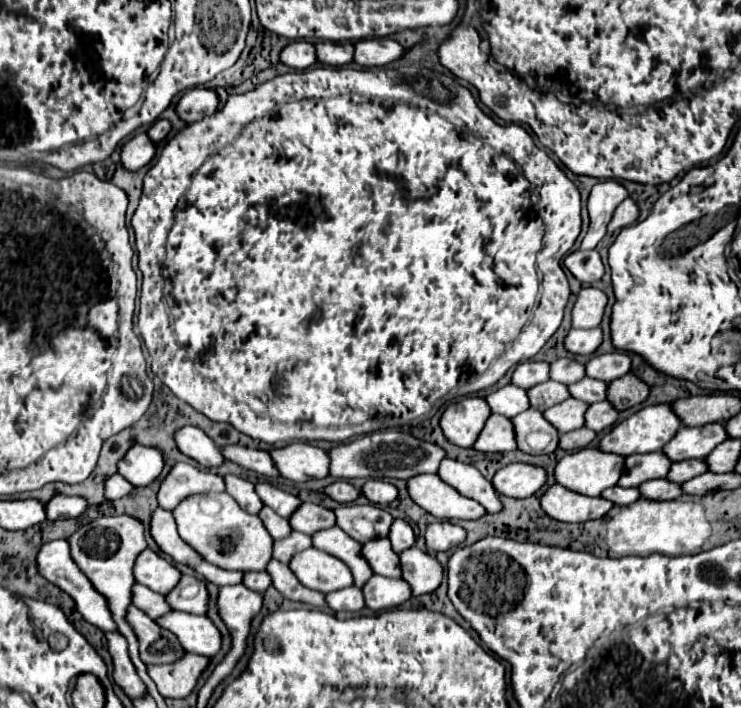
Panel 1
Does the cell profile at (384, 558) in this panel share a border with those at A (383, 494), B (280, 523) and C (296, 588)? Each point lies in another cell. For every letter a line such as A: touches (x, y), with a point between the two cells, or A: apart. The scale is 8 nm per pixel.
A: apart
B: apart
C: apart

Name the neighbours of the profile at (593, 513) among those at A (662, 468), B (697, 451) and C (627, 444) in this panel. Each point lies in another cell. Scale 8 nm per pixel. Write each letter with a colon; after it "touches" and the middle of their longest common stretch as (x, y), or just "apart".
A: apart
B: apart
C: apart

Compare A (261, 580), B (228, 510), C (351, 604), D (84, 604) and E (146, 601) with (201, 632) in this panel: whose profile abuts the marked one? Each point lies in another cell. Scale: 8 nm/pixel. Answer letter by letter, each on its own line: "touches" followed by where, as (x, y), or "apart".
A: apart
B: apart
C: apart
D: apart
E: touches (162, 615)

